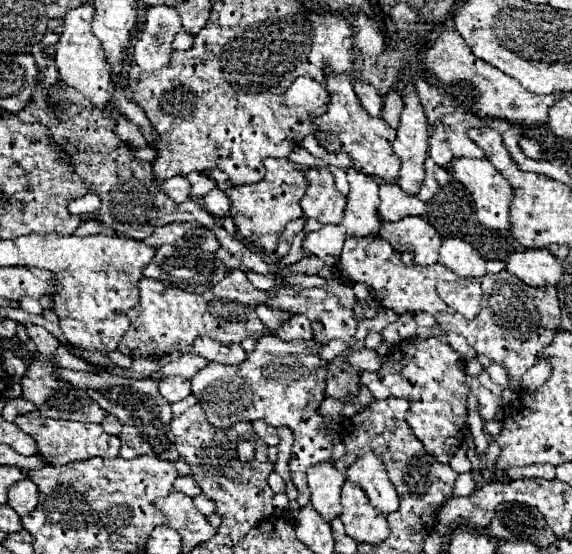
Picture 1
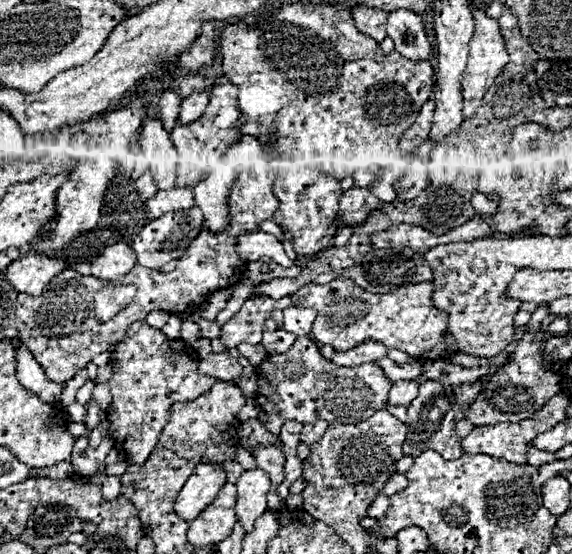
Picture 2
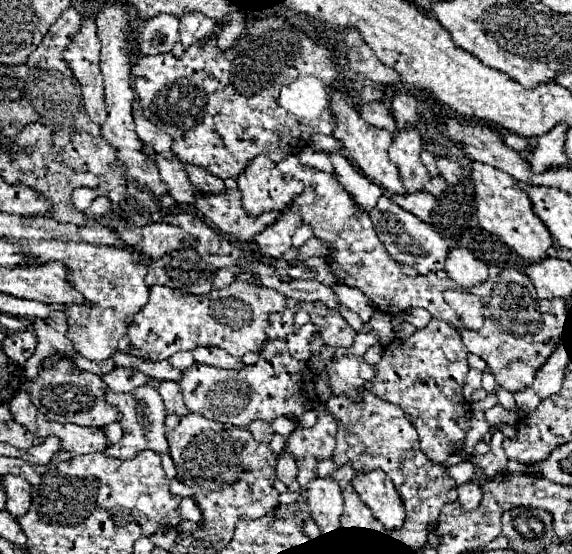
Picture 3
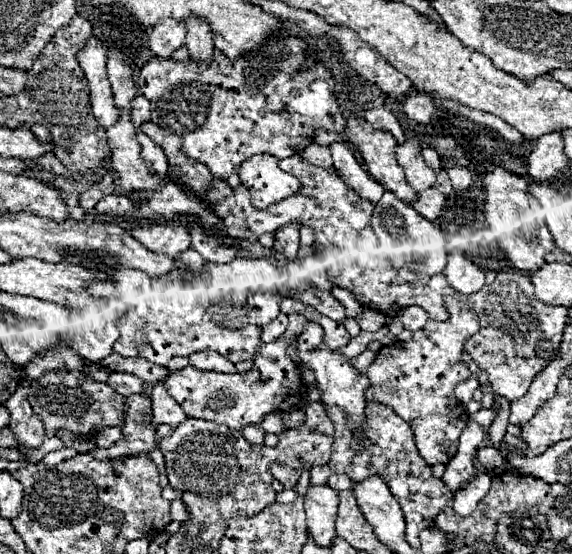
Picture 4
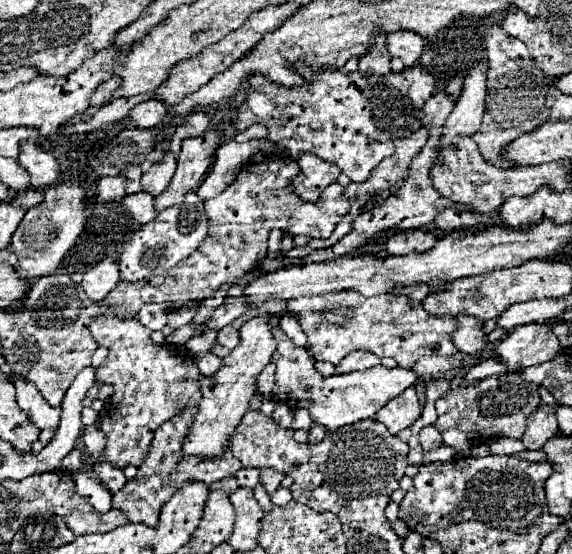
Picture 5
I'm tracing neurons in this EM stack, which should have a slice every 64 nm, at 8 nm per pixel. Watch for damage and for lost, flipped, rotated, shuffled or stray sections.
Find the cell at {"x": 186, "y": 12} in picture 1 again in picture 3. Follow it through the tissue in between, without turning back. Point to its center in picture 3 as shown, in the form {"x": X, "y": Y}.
{"x": 194, "y": 26}

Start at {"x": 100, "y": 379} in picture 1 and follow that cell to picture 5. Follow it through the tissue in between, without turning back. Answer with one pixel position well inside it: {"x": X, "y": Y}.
{"x": 430, "y": 438}

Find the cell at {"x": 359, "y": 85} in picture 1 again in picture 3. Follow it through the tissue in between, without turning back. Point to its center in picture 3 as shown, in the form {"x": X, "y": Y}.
{"x": 375, "y": 113}

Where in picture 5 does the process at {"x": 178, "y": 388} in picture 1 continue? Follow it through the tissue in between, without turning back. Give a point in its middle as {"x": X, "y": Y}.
{"x": 401, "y": 413}

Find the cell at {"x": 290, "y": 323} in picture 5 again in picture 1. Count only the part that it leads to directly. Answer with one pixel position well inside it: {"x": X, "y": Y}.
{"x": 270, "y": 319}

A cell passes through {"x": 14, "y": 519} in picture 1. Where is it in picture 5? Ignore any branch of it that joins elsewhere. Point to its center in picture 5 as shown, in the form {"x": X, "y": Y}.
{"x": 551, "y": 543}

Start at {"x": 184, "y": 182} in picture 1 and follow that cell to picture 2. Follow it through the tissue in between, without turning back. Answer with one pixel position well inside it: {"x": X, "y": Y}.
{"x": 410, "y": 187}

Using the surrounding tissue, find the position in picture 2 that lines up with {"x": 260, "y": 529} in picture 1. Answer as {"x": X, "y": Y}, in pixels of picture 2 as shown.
{"x": 316, "y": 529}

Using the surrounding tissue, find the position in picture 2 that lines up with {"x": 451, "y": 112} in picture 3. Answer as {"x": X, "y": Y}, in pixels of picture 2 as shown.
{"x": 115, "y": 112}

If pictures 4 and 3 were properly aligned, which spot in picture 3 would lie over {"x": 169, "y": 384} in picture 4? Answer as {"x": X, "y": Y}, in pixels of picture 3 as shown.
{"x": 174, "y": 383}

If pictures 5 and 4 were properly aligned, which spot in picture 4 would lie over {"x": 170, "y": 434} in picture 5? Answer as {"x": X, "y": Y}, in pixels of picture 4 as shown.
{"x": 396, "y": 435}

